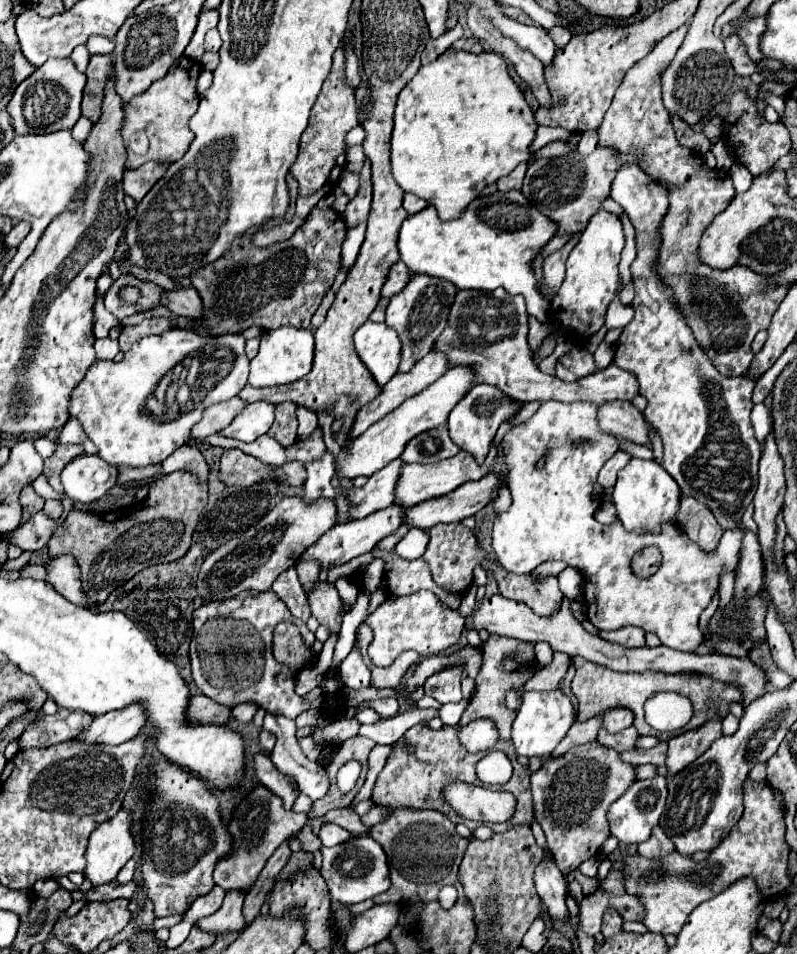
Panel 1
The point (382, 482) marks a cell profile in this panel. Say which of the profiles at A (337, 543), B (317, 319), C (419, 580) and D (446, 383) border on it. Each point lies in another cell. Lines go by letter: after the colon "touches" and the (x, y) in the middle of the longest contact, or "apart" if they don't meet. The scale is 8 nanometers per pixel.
A: touches (373, 512)
B: apart
C: apart
D: touches (383, 466)

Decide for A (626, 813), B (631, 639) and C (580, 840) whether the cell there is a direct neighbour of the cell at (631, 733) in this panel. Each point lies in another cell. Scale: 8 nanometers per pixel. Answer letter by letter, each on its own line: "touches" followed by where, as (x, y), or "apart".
A: apart
B: apart
C: touches (608, 746)

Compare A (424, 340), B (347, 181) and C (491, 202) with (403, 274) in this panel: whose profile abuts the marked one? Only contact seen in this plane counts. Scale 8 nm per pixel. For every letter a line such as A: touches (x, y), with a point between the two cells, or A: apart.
A: touches (403, 288)
B: apart
C: touches (406, 266)

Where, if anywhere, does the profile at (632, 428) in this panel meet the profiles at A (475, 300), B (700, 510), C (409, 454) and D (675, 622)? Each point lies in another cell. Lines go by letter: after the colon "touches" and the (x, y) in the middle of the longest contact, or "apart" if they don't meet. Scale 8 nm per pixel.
A: touches (615, 399)
B: apart
C: apart
D: touches (599, 426)

